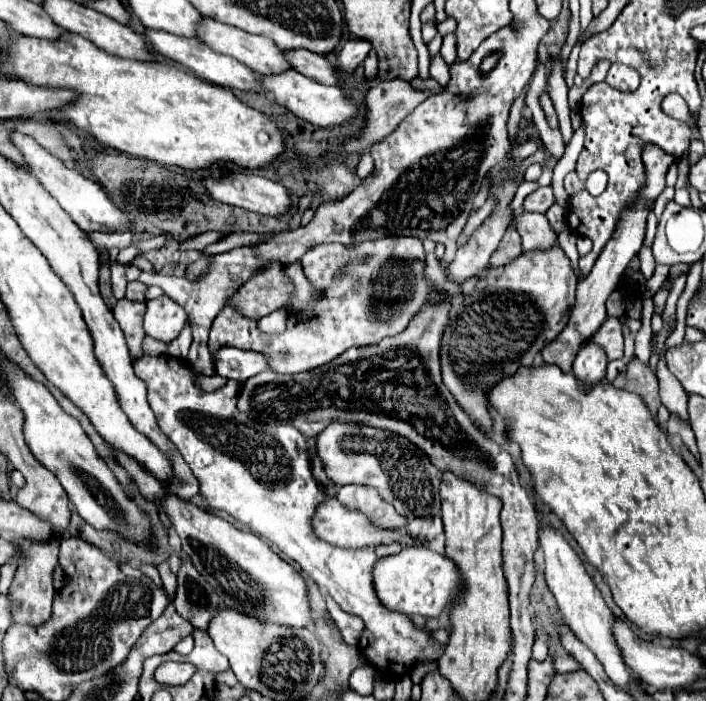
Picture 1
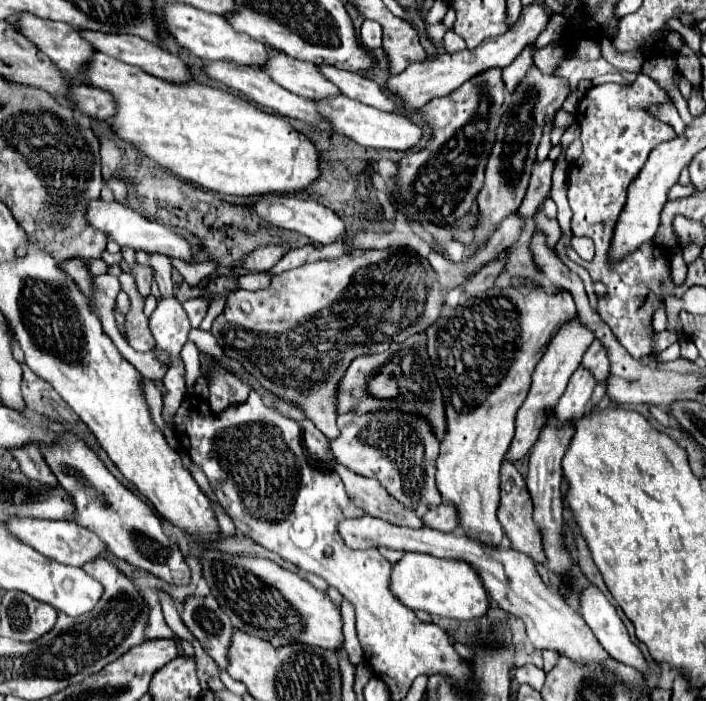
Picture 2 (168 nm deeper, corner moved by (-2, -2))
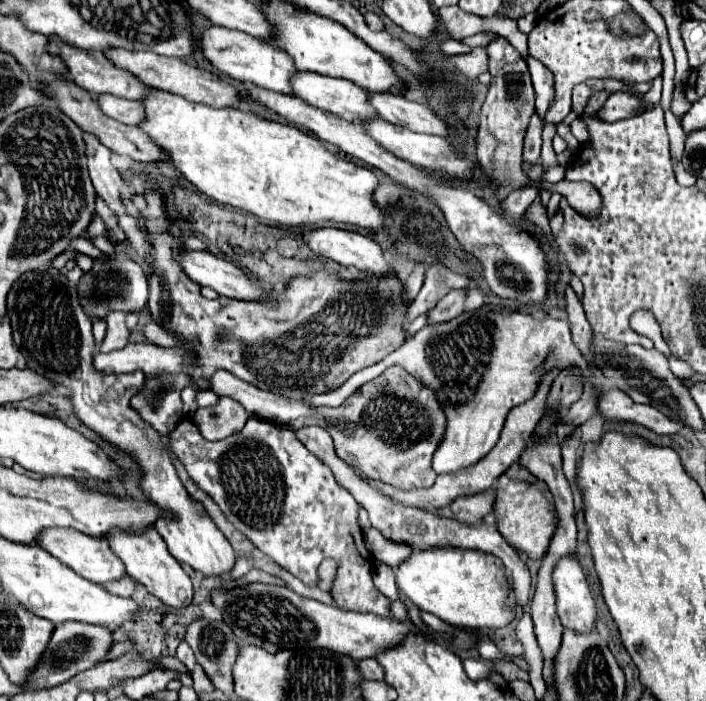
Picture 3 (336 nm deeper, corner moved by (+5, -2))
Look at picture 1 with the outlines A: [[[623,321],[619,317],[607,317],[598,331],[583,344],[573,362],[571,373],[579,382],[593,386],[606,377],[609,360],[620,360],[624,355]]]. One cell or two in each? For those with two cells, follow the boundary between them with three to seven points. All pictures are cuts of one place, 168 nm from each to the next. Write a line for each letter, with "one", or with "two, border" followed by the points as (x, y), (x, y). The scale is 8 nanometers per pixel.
A: two, border (590, 340), (593, 340), (609, 359)

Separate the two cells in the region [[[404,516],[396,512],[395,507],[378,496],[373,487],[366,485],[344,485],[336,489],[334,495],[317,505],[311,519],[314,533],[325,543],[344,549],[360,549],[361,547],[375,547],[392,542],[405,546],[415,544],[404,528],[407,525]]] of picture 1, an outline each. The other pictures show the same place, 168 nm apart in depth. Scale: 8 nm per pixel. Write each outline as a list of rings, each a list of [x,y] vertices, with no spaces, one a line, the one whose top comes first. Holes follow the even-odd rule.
[[[344,485],[336,489],[335,499],[347,509],[361,511],[375,527],[384,530],[404,531],[407,520],[396,512],[395,507],[378,496],[373,487]]]
[[[334,495],[328,496],[327,499],[317,505],[311,519],[314,533],[325,543],[344,549],[360,549],[361,547],[375,547],[381,544],[392,542],[401,543],[405,546],[415,544],[416,540],[411,539],[405,531],[401,530],[384,530],[375,527],[361,511],[350,510],[341,505]]]

